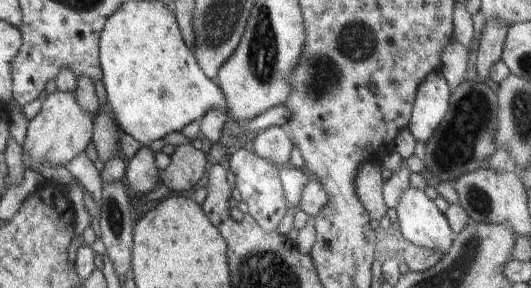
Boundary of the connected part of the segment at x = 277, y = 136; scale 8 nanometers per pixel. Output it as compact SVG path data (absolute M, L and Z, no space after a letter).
M271 126L259 131L254 138L255 154L276 166L287 166L293 143L286 128Z

